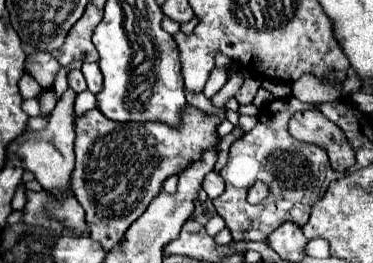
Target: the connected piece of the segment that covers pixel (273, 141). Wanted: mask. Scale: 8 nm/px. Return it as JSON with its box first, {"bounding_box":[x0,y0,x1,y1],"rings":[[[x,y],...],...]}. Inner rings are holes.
{"bounding_box":[213,96,345,242],"rings":[[[295,96],[285,100],[273,100],[263,110],[269,110],[269,114],[261,114],[257,126],[241,136],[237,142],[231,144],[229,150],[229,162],[221,170],[221,176],[225,180],[225,192],[213,200],[213,206],[219,216],[225,218],[227,228],[231,230],[231,236],[235,242],[265,242],[269,234],[285,224],[295,222],[297,226],[305,226],[311,214],[311,206],[323,198],[327,186],[345,176],[341,172],[331,170],[325,150],[297,142],[287,132],[289,118],[299,112],[311,108],[309,104],[299,102]],[[263,180],[271,186],[271,194],[267,200],[263,200],[259,206],[251,206],[247,202],[247,190],[257,182]]]}

